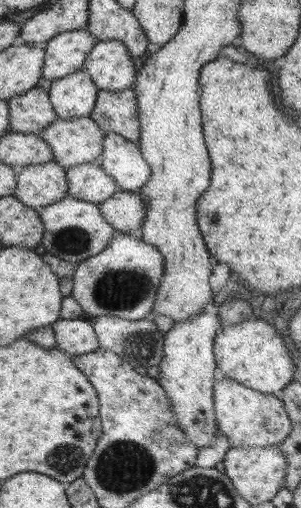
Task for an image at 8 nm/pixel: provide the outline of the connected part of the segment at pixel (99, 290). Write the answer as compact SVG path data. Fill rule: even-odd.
M116 232L106 250L76 264L72 296L91 317L117 316L137 321L150 318L155 293L163 274L163 255L143 242L139 233Z

